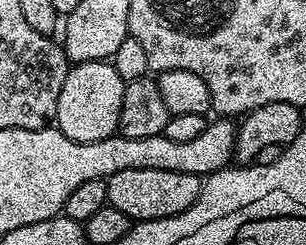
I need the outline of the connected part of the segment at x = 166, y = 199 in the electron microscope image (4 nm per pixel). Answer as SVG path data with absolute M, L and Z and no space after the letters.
M127 168L115 172L107 179L105 187L109 197L108 205L127 212L134 223L150 222L179 212L187 212L195 200L199 200L202 179L187 172L163 172L159 168Z

